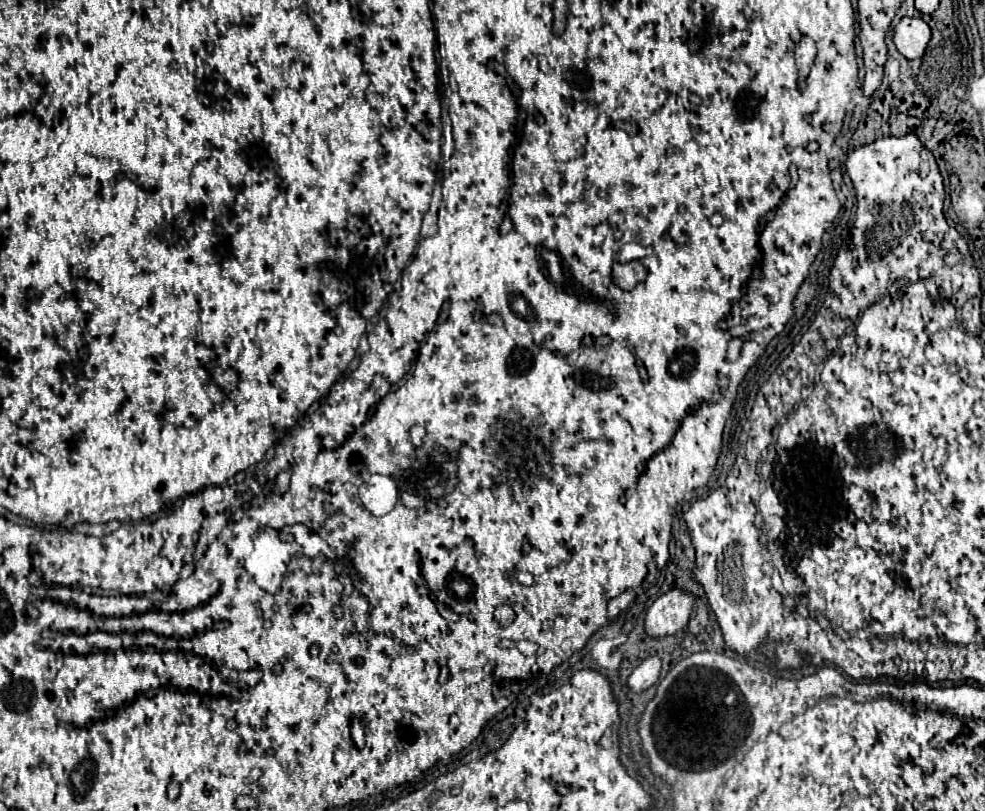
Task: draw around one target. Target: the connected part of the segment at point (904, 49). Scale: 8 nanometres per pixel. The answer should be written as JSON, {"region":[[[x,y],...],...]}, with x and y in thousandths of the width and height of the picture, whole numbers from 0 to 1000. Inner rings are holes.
{"region":[[[915,22],[907,35],[907,52],[921,74],[935,72],[945,49],[945,37],[935,22]]]}

